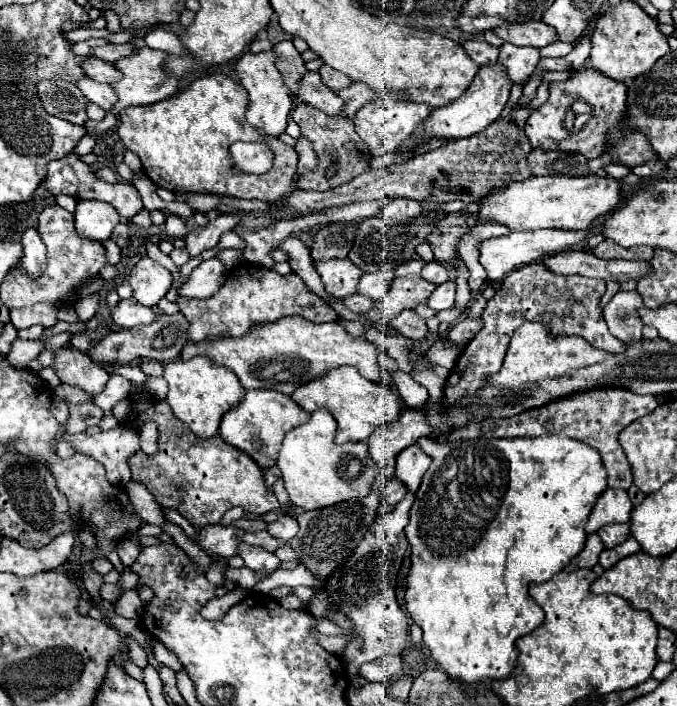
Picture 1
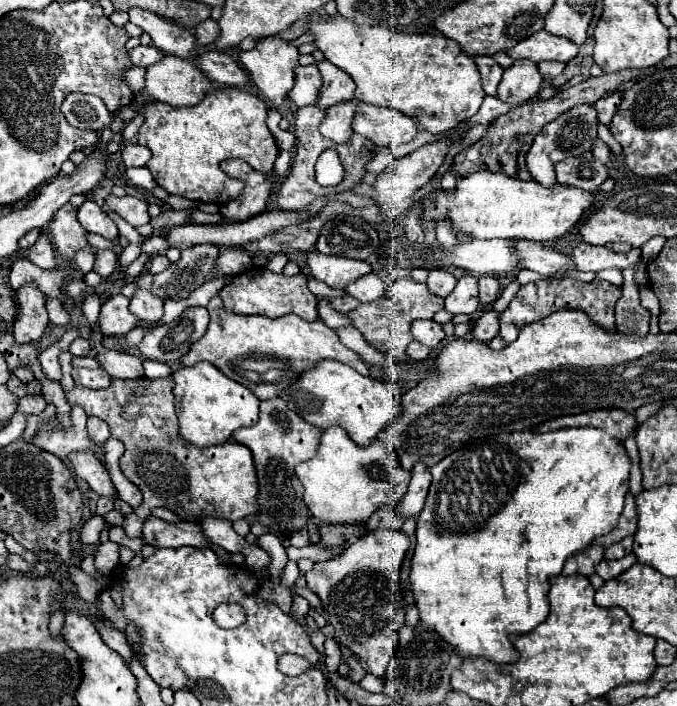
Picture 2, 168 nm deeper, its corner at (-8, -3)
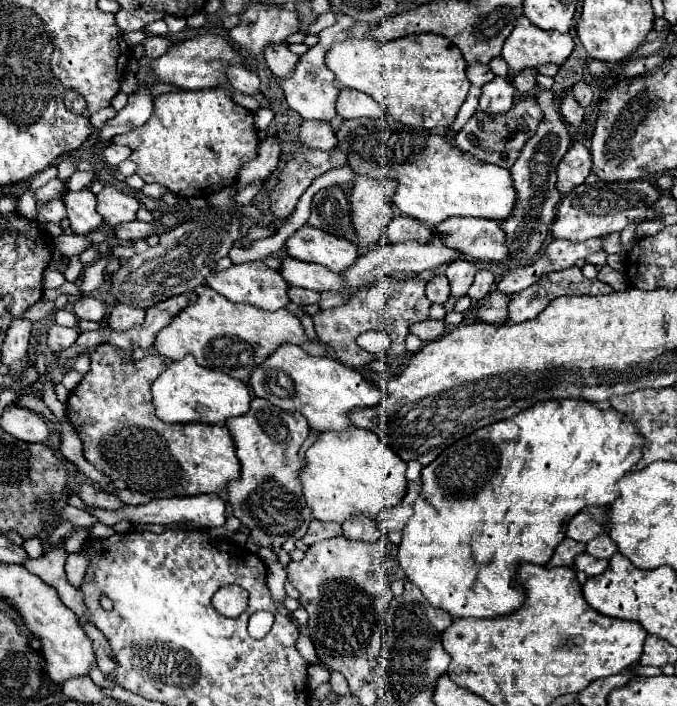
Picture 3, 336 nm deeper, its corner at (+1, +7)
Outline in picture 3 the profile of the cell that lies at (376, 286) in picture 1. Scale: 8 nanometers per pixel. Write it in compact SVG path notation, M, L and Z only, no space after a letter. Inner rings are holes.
M294 257L280 259L278 273L284 277L288 285L312 291L336 291L344 285L344 279L338 273L326 269L324 265L296 261Z

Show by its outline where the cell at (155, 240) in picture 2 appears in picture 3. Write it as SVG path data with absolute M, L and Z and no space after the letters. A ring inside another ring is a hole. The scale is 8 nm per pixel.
M62 234L54 240L54 246L67 258L80 255L85 249L92 245L93 244L88 241L84 235Z

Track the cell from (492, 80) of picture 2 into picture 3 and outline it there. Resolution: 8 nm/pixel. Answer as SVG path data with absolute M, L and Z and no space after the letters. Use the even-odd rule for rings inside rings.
M470 65L468 67L468 79L470 79L472 85L482 87L484 83L488 83L488 81L494 79L494 73L490 71L488 65Z

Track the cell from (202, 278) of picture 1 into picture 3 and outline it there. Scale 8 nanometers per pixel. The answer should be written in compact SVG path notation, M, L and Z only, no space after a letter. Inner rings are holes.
M200 287L196 293L196 305L182 309L154 339L154 349L166 359L178 361L188 353L196 357L198 365L248 383L256 363L260 365L282 343L300 345L312 355L330 355L330 347L318 341L308 341L298 317L294 317L288 309L266 311L244 303L230 303L208 287Z

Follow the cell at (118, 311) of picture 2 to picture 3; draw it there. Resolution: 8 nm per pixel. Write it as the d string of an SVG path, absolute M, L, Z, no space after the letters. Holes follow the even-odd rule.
M82 297L72 305L72 311L78 319L90 319L90 321L102 321L106 319L106 305L94 297Z

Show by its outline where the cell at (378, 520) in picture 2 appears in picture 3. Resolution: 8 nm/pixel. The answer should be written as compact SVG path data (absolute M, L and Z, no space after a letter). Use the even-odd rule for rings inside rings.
M356 515L342 523L342 535L356 541L378 541L384 537L384 533L378 527L378 521L362 515Z

